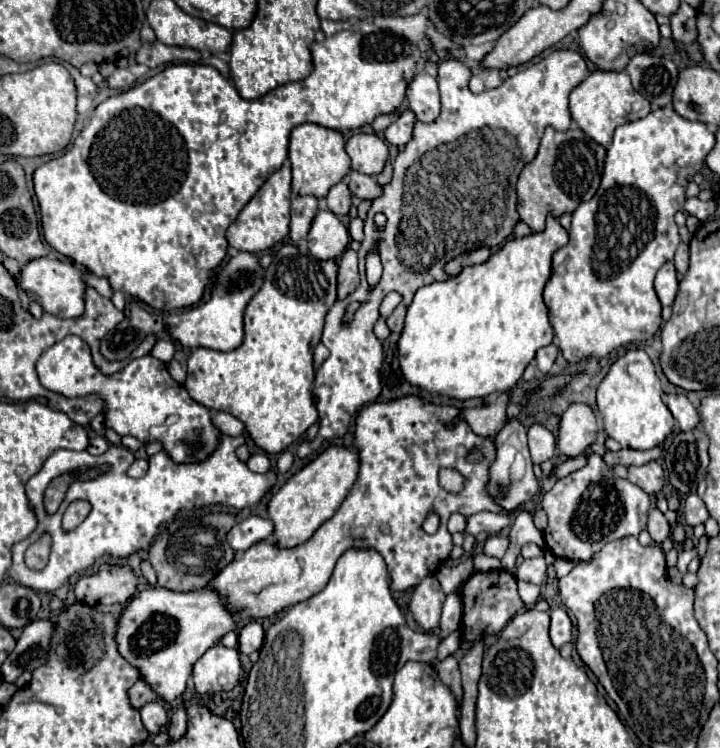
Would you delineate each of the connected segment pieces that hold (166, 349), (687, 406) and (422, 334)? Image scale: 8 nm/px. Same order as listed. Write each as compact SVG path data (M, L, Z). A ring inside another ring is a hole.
M162 338L162 340L158 340L158 342L156 342L156 346L152 348L150 356L158 358L158 360L160 360L160 362L164 362L164 364L170 364L170 360L172 360L172 356L174 356L174 350L176 350L174 342L172 342L172 340L168 340L168 338Z
M666 394L664 402L668 406L668 410L672 412L674 420L678 422L680 430L694 430L696 424L700 422L696 408L690 404L690 400L684 394Z
M550 214L542 232L532 232L524 238L510 238L486 262L466 266L458 276L444 282L432 282L418 288L412 304L408 306L404 330L398 342L404 378L412 386L420 386L432 394L448 394L456 400L484 398L492 392L514 388L536 352L548 346L554 338L542 292L552 276L552 256L566 242L568 232L562 228L558 218Z

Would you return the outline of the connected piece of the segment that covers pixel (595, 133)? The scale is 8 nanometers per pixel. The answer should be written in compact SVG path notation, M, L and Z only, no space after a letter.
M594 70L570 94L572 118L594 142L602 146L608 146L612 142L612 134L616 126L644 118L648 112L650 112L650 102L634 90L626 72Z

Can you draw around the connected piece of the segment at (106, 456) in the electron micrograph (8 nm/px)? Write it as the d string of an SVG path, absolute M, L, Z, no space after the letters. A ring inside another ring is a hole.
M220 434L218 448L204 458L202 462L190 462L190 464L178 464L170 458L166 458L166 450L160 450L158 454L150 456L150 468L146 476L142 478L130 478L126 470L133 463L133 453L124 446L110 446L104 454L92 456L86 450L74 452L74 450L56 450L40 468L38 474L34 474L26 482L26 496L30 500L30 508L36 512L38 526L36 530L22 542L12 546L12 566L8 570L8 578L12 578L18 584L24 584L34 590L42 592L54 592L60 588L70 576L82 572L84 568L92 566L100 556L112 554L116 558L126 558L132 552L140 548L148 548L158 534L158 526L166 520L172 520L178 510L182 508L194 508L200 504L228 504L236 510L254 506L260 502L260 498L268 492L276 483L276 474L270 470L265 474L254 473L248 470L244 462L240 462L234 454L236 446L240 446L244 438ZM98 466L108 466L106 472L100 472L92 480L72 480L64 502L60 504L58 512L54 516L44 514L44 492L52 478L58 478L62 474L68 474L70 470L90 470ZM74 500L88 500L92 510L88 518L74 530L62 528L62 514ZM48 530L52 532L52 554L44 570L34 572L24 564L24 552L26 548L40 538L40 534Z

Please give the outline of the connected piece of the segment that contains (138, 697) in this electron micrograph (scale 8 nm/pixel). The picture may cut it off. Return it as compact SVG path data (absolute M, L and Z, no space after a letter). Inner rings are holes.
M136 682L130 690L128 690L128 698L130 698L130 706L140 710L146 702L156 700L156 694L152 694L152 690L148 690L148 686L144 686L144 682Z

